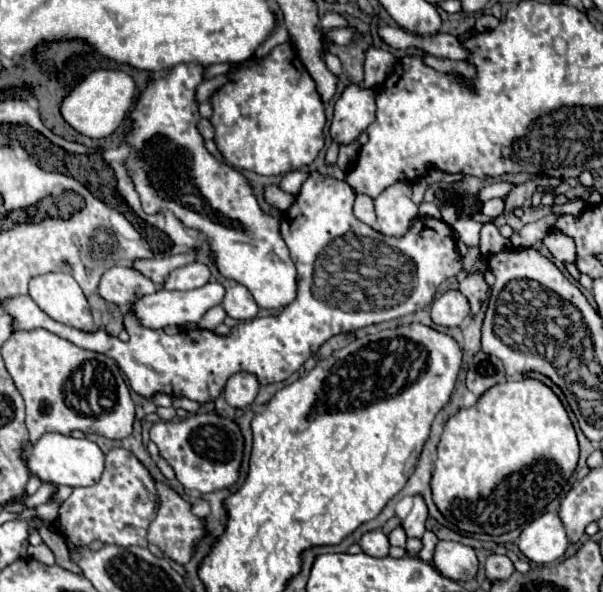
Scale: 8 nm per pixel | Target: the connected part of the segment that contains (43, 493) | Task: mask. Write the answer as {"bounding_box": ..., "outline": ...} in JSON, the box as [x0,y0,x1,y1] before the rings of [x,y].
{"bounding_box":[24,483,58,507],"outline":[[[42,483],[42,487],[24,501],[26,507],[34,507],[34,505],[42,505],[46,501],[50,501],[54,497],[54,493],[58,491],[58,485],[48,485],[48,483]]]}

